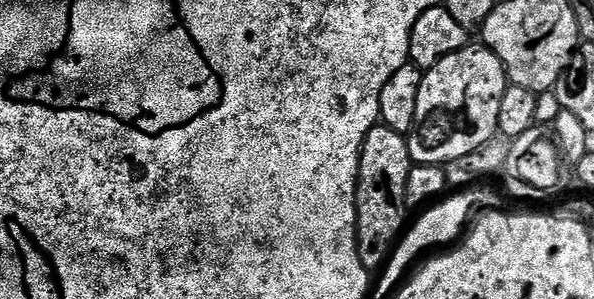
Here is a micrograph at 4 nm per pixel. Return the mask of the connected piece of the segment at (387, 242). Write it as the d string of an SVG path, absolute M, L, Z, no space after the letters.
M381 124L370 129L358 161L358 255L368 271L385 267L407 225L406 189L411 165L410 143L403 135Z

